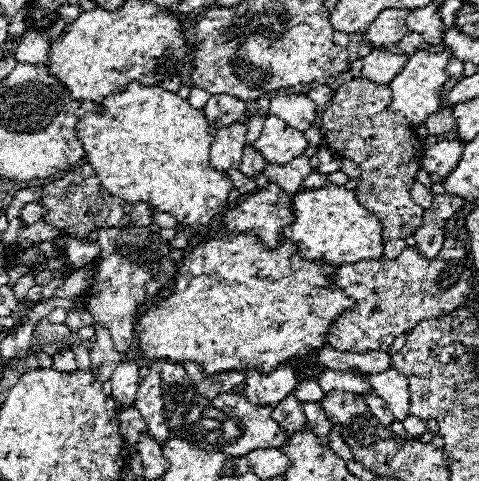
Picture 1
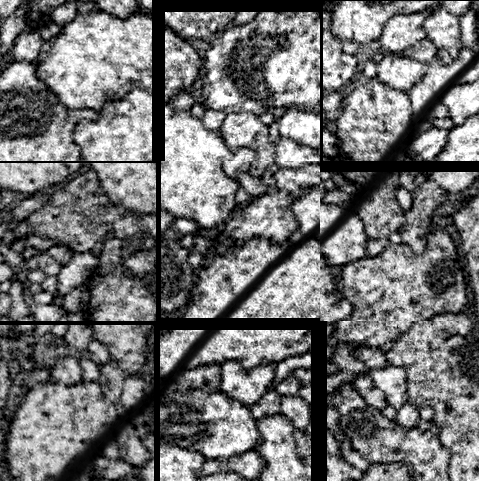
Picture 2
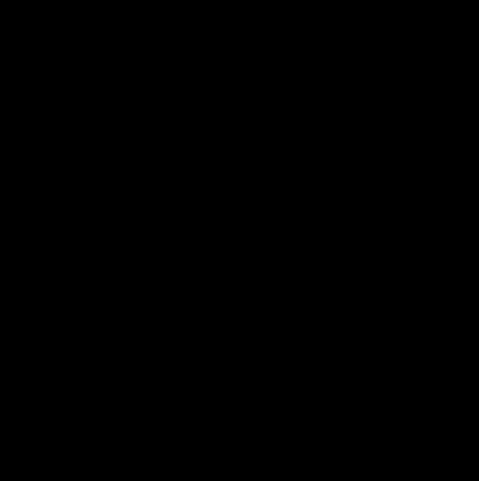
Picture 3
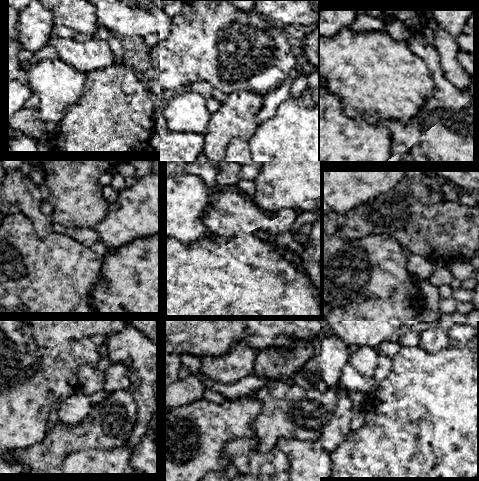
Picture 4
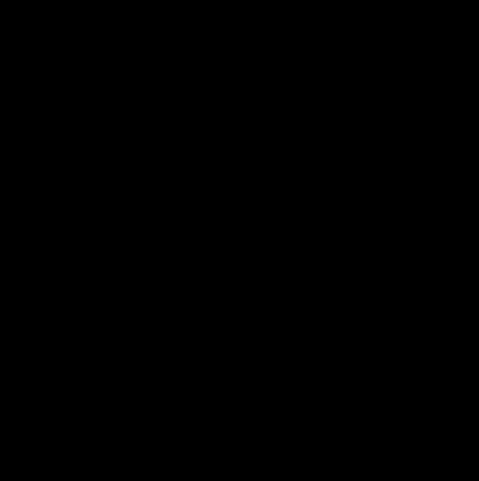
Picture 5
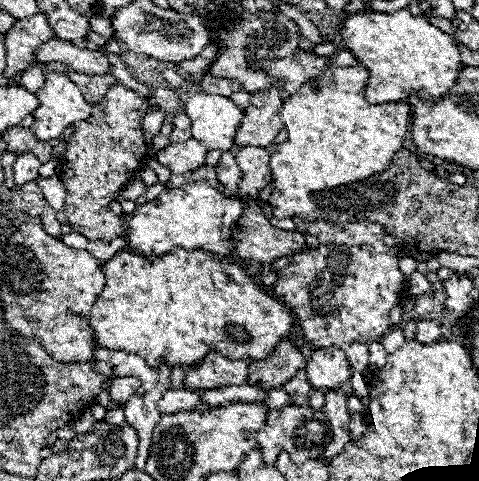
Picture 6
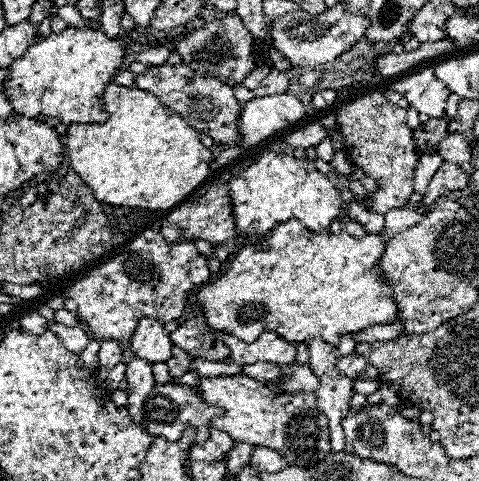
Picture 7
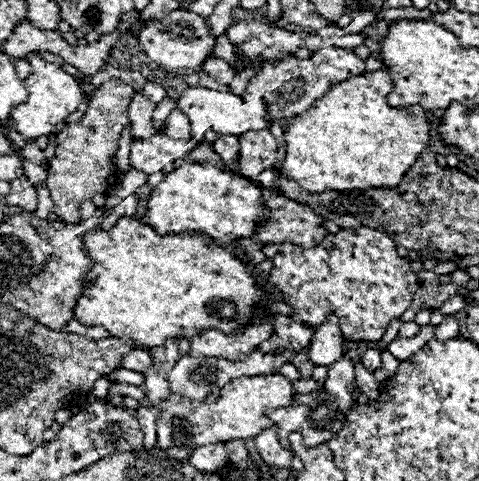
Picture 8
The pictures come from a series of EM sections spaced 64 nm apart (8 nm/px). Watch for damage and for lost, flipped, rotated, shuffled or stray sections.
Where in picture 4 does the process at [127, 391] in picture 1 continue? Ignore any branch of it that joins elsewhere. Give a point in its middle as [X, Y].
[364, 362]

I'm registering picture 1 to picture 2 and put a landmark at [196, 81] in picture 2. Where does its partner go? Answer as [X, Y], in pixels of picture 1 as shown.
[178, 59]

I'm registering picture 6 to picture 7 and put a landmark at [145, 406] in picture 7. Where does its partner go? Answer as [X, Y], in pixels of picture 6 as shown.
[330, 431]

